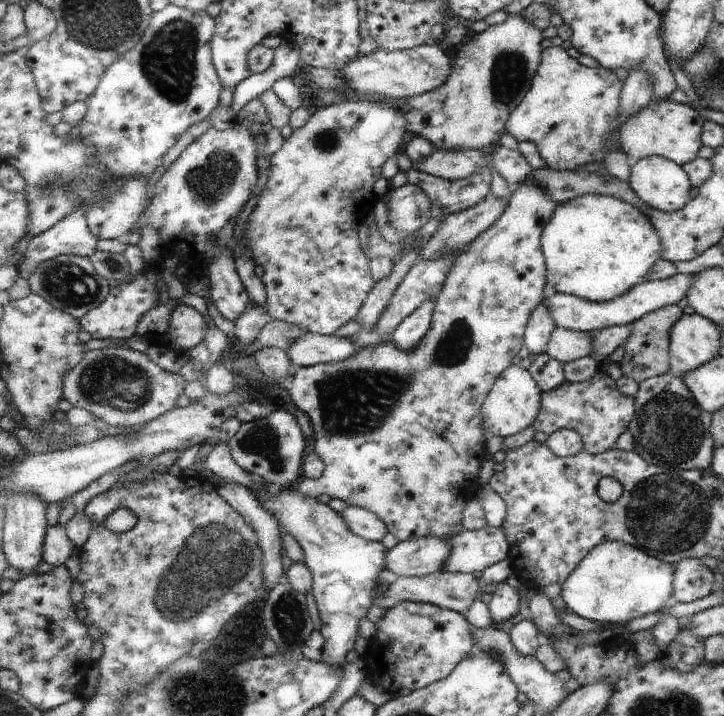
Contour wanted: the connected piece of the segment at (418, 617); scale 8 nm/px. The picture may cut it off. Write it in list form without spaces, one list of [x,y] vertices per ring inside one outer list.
[[[405,601],[395,608],[387,609],[383,618],[375,625],[377,632],[370,641],[368,651],[375,658],[376,664],[366,667],[366,678],[372,684],[381,686],[389,694],[393,694],[399,689],[409,688],[414,691],[427,688],[435,682],[449,678],[453,674],[453,670],[476,650],[471,626],[467,622],[465,614],[462,615],[460,612],[433,603]]]

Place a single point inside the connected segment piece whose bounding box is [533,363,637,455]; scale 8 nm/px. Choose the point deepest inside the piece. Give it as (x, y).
(595, 409)

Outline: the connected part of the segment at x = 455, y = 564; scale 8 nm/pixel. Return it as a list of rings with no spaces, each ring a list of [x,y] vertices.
[[[500,527],[465,530],[449,539],[451,556],[441,572],[472,573],[508,558],[510,539]]]

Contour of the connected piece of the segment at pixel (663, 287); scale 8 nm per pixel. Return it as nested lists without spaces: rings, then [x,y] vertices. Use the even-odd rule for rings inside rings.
[[[675,273],[665,279],[641,283],[635,288],[631,288],[629,292],[621,294],[615,300],[597,302],[581,298],[581,296],[553,291],[547,296],[545,304],[549,306],[549,312],[551,312],[556,326],[567,328],[567,330],[589,333],[593,330],[603,330],[603,328],[615,325],[628,325],[635,322],[635,320],[639,320],[639,318],[643,318],[649,312],[655,312],[655,310],[663,308],[663,306],[676,305],[681,298],[685,298],[685,292],[687,292],[689,286],[691,286],[691,273]]]

